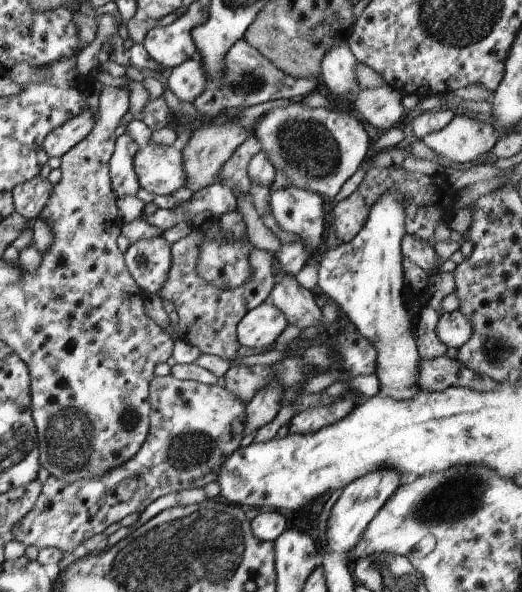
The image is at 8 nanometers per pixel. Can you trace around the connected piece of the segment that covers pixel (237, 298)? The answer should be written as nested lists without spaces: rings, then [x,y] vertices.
[[[236,211],[224,213],[217,219],[212,217],[211,226],[207,230],[192,229],[189,234],[170,246],[171,265],[166,282],[161,286],[157,295],[158,298],[168,300],[175,307],[174,310],[178,317],[176,328],[182,341],[196,346],[201,354],[215,355],[229,362],[233,362],[236,357],[239,357],[236,354],[240,347],[235,335],[237,322],[248,311],[268,301],[268,295],[274,282],[270,260],[275,259],[275,256],[265,250],[251,249],[247,256],[250,269],[249,279],[246,279],[239,287],[229,289],[219,289],[210,283],[205,283],[196,274],[196,263],[201,238],[228,237],[233,241],[243,241],[245,232],[246,227],[240,214]]]

